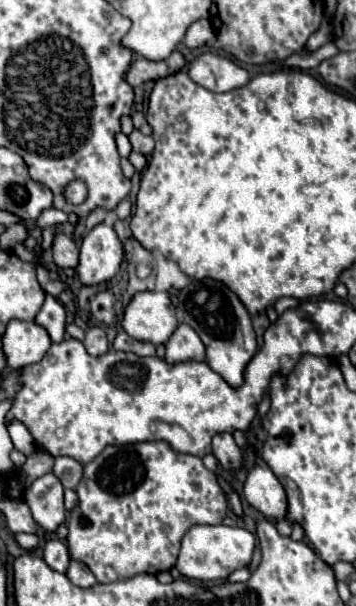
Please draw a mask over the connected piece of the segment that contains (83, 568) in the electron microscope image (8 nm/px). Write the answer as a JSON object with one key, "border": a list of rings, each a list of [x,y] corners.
{"border":[[[71,561],[69,569],[67,569],[67,577],[71,579],[73,585],[77,587],[93,587],[97,583],[95,575],[89,571],[87,565],[83,565],[81,561]]]}

